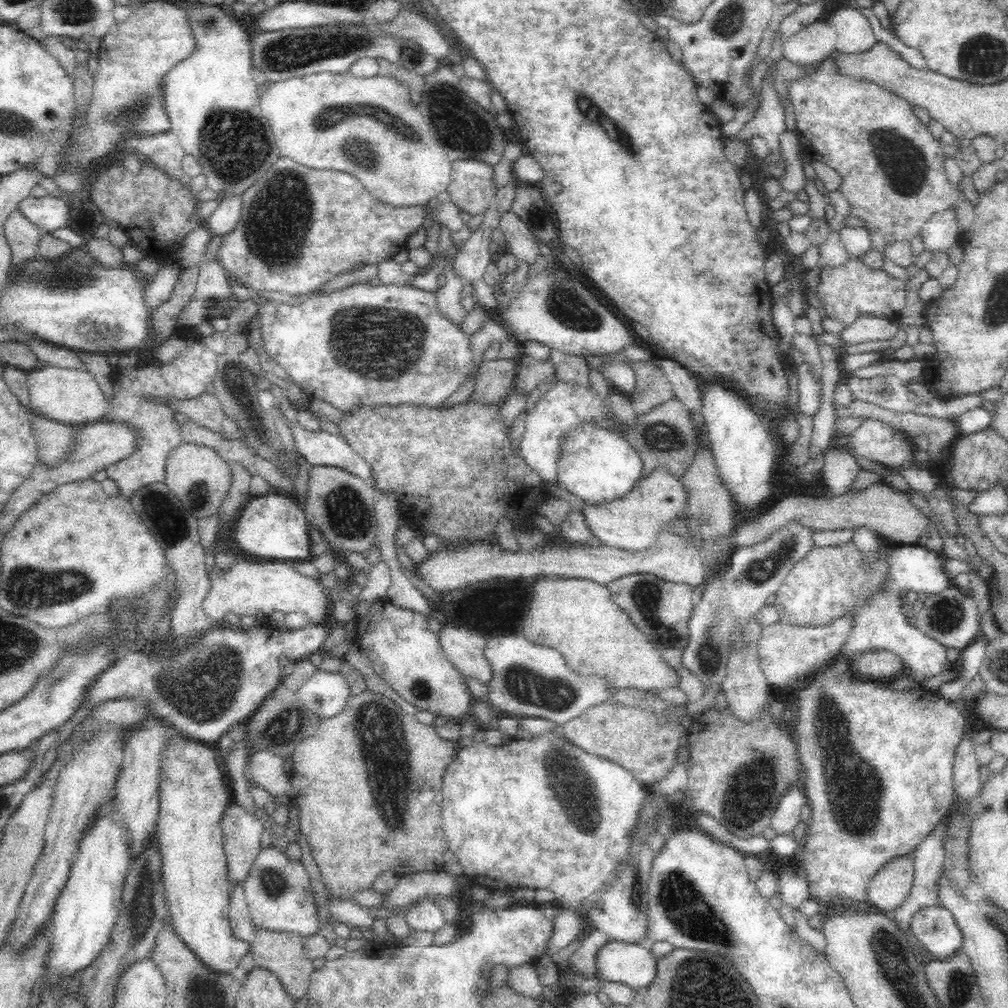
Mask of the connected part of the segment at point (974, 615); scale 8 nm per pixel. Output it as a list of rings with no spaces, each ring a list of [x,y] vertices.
[[[951,584],[940,592],[927,593],[917,616],[917,629],[949,649],[964,650],[983,634],[980,618],[980,610],[973,597],[956,584]]]

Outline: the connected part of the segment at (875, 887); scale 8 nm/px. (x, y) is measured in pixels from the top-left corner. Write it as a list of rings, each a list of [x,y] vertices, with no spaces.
[[[902,856],[892,860],[880,872],[876,872],[867,884],[867,902],[891,915],[910,896],[914,874],[914,861],[911,857]]]

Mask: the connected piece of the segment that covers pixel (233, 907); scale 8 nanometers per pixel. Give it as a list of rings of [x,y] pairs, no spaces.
[[[238,884],[231,890],[228,920],[230,930],[236,940],[249,943],[256,940],[257,930],[252,926],[249,918],[249,910],[242,884]]]

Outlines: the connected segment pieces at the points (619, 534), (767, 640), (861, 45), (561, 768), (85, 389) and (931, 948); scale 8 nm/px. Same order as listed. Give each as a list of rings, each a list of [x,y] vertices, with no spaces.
[[[655,468],[637,478],[626,494],[596,504],[584,502],[580,512],[592,538],[610,548],[634,551],[642,550],[654,541],[656,532],[665,530],[666,522],[674,514],[684,512],[685,502],[686,497],[677,484],[677,477],[666,474],[662,468]]]
[[[848,607],[840,617],[832,620],[830,624],[816,627],[796,627],[781,624],[779,621],[762,627],[758,652],[760,653],[761,667],[769,685],[788,690],[793,687],[794,683],[824,664],[830,657],[840,653],[854,631],[858,611],[858,607]]]
[[[856,8],[836,10],[827,23],[836,30],[834,52],[842,57],[865,54],[877,44],[870,22]]]
[[[554,727],[545,731],[520,733],[510,742],[501,743],[495,747],[485,746],[479,738],[467,747],[458,746],[457,753],[449,764],[447,774],[443,779],[441,795],[441,825],[447,842],[447,849],[454,853],[463,874],[472,884],[480,885],[490,890],[516,890],[518,888],[532,888],[532,890],[551,890],[560,906],[578,912],[583,899],[592,897],[598,892],[612,872],[618,868],[620,856],[625,853],[624,832],[632,826],[641,798],[645,795],[644,786],[625,770],[618,762],[592,754],[582,746],[574,743],[561,728]]]
[[[52,365],[27,371],[27,402],[36,413],[72,426],[101,420],[107,405],[104,393],[89,373]]]
[[[926,908],[916,914],[912,931],[926,945],[931,957],[947,957],[964,946],[964,929],[960,927],[956,915],[946,908]]]

